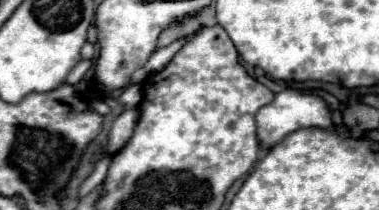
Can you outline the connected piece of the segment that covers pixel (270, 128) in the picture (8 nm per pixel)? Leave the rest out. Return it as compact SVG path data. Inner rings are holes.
M291 87L275 94L273 102L263 106L257 112L255 122L257 122L257 140L267 150L273 148L275 144L279 144L287 134L297 132L301 128L323 128L323 130L333 130L335 128L335 124L331 120L331 114L329 114L329 108L322 98L319 98L317 94L305 94Z

